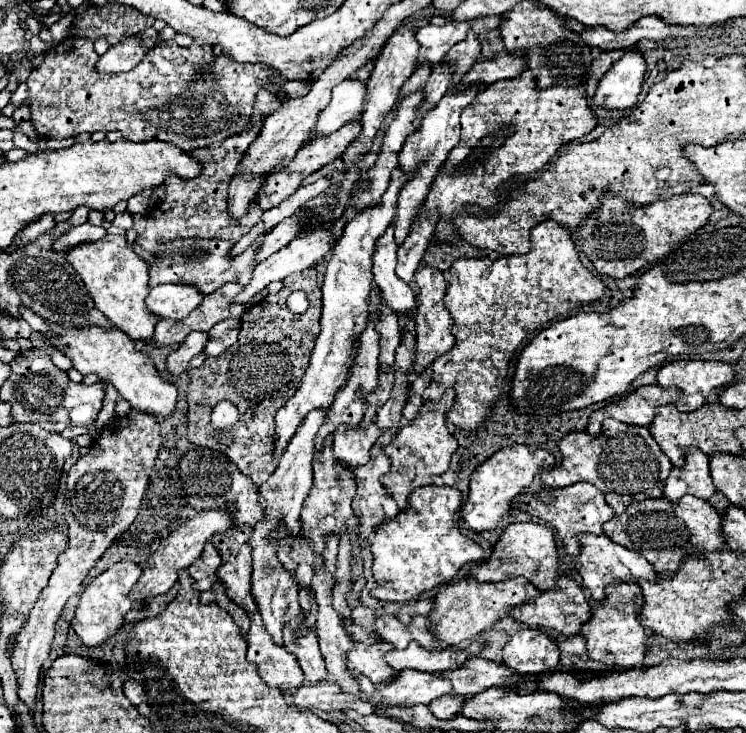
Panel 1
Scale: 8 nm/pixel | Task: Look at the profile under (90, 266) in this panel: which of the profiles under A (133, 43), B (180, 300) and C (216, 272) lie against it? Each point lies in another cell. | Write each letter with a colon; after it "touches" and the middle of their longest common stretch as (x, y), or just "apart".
A: apart
B: touches (145, 305)
C: touches (149, 272)

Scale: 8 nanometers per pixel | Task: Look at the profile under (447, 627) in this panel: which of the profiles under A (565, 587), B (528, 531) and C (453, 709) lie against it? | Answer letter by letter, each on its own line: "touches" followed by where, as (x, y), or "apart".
A: touches (522, 602)
B: touches (505, 580)
C: apart

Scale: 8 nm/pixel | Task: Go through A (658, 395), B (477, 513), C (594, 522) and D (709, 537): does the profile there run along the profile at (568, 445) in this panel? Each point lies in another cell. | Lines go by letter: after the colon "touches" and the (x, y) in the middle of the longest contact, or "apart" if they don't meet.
A: touches (620, 421)
B: touches (547, 467)
C: touches (591, 484)
D: touches (638, 500)

